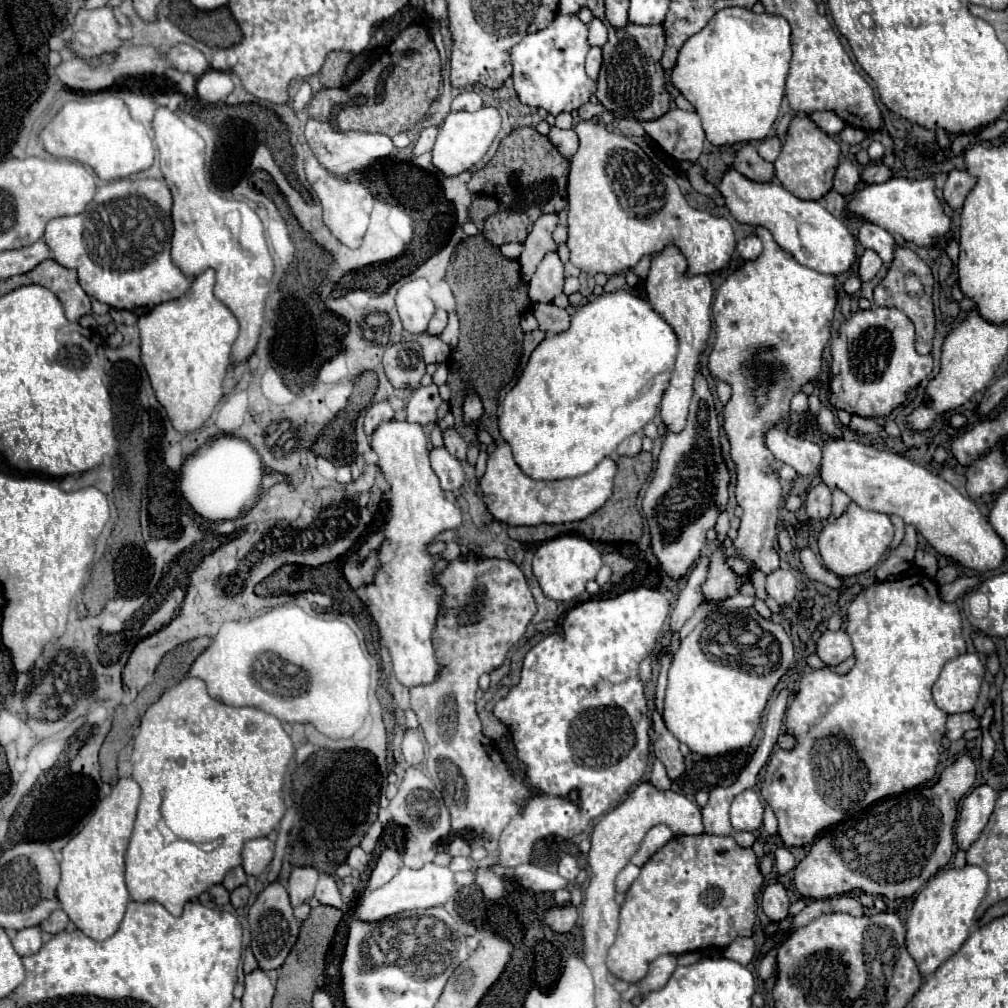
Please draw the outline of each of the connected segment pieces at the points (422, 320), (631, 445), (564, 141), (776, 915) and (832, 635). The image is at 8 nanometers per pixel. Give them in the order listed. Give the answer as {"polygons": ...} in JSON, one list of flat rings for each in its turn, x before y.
{"polygons":[[[416,278,404,284,396,296,396,308,404,330,410,334,420,334,428,330,428,322,434,316,434,302,428,296,430,284,424,278]],[[638,434,628,436,620,446,618,446,618,456,638,456,642,450,642,438]],[[556,126,550,130,548,138,558,148,558,152,562,152,562,156,566,156,566,158,572,158,574,152,578,150,578,144,580,144,578,134,574,130,560,130]],[[774,882,774,884,768,884,764,890,762,890,762,902,760,902,764,914,770,918,770,920,784,920,788,916,788,906,790,906,790,900,788,900,788,894,786,894,786,888,782,882]],[[826,630,816,640,816,654,826,666,836,666,852,656,852,642,844,630]]]}

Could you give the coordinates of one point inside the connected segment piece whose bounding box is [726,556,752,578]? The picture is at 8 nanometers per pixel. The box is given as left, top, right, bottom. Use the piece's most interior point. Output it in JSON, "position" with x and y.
{"position":[734,563]}

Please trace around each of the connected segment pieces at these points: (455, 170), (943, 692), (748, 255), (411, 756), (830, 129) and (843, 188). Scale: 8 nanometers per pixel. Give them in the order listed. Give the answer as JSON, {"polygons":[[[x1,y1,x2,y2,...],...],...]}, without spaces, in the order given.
{"polygons":[[[482,106,476,112,450,112,440,124,440,132,432,150,432,164,446,176,458,176,472,168,490,148,492,140,500,132,500,112,492,106]],[[962,654,950,660,934,684,934,700,946,714,972,712,980,684,984,680,984,664,976,654]],[[756,234,742,238,742,240,738,242,738,252,740,252,740,256,742,256,744,260,756,260,756,258,760,256,760,252,762,252,762,242,760,242,760,238,758,238]],[[408,730,402,742,404,758,410,766,418,766,424,762,424,740,418,730]],[[812,112,810,116,812,116,812,120,818,122,820,128,822,128,824,132,828,132,830,136,840,134,842,128,844,128,844,120,838,118,834,112]],[[842,158,834,174,834,190,848,196,854,192,858,180,860,180,860,168,854,162]]]}

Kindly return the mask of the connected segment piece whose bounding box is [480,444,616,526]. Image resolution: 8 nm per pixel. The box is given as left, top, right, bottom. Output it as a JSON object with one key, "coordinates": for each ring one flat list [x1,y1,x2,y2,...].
{"coordinates":[[498,444,496,450,488,458,488,466,484,478,480,480,482,500,488,506,488,512,510,526,538,526,538,524,558,524,558,522,574,522,584,520,594,514,604,502,612,496,616,474,616,460,604,458,592,472,576,478,564,478,554,482,532,480,528,478,520,466,512,458,512,450,508,444]]}

